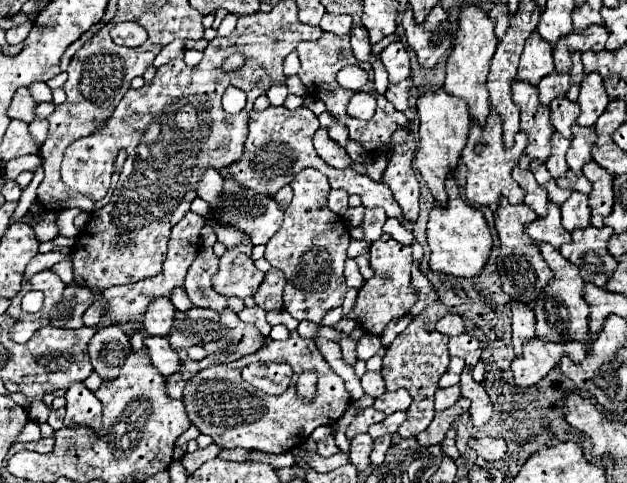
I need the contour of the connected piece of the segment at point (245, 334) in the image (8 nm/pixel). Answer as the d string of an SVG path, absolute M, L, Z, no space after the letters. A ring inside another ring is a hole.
M192 306L192 308L186 310L186 312L178 312L178 310L176 310L174 328L172 328L170 336L168 336L168 342L170 342L170 346L178 352L178 356L180 356L180 360L182 360L180 376L184 376L184 382L182 382L182 380L176 380L176 374L174 374L174 376L168 376L168 378L166 378L166 394L168 394L170 398L182 400L182 398L184 398L184 384L186 384L186 380L190 378L190 374L196 374L198 370L208 368L208 366L212 366L212 364L218 364L218 362L232 362L232 360L242 358L242 356L246 356L246 354L254 354L256 350L260 350L260 348L264 346L266 338L256 330L254 324L242 322L242 320L238 318L238 314L232 312L232 310L216 312L216 310L210 310L210 308ZM194 344L202 346L202 348L208 352L208 356L206 356L204 360L200 360L200 362L190 362L190 360L186 358L186 348L190 348L190 346L194 346ZM230 344L236 346L236 352L228 352L228 346L230 346Z

